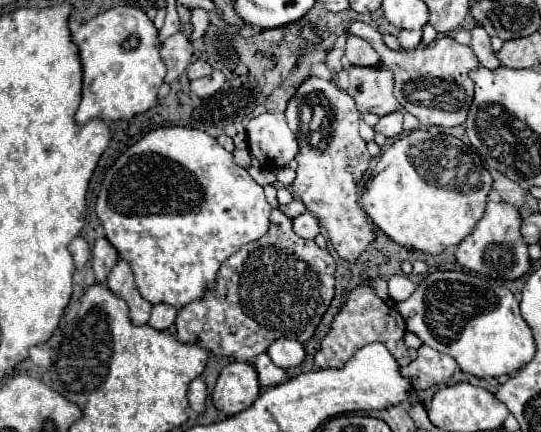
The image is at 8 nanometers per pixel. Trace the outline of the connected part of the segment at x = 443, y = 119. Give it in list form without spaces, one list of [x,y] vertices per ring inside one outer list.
[[[354,22],[354,24],[350,24],[348,32],[342,34],[336,40],[334,50],[328,52],[326,64],[328,64],[330,72],[334,70],[334,64],[342,62],[344,44],[346,44],[346,38],[350,34],[366,40],[380,54],[382,64],[386,68],[390,68],[392,74],[394,74],[394,84],[396,84],[394,94],[396,94],[396,98],[400,100],[404,110],[418,116],[420,124],[424,124],[424,126],[430,126],[430,124],[460,126],[460,124],[466,122],[466,114],[468,114],[468,108],[472,104],[472,92],[474,92],[472,80],[468,78],[468,72],[472,68],[478,68],[476,54],[472,52],[470,46],[458,44],[452,36],[440,36],[430,46],[416,48],[416,50],[398,50],[398,52],[394,52],[394,50],[388,50],[384,46],[382,34],[376,28],[372,28],[364,22]]]

